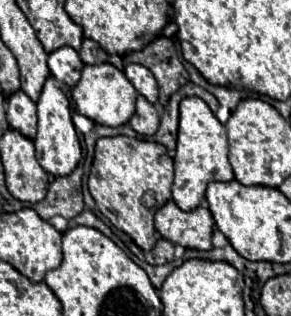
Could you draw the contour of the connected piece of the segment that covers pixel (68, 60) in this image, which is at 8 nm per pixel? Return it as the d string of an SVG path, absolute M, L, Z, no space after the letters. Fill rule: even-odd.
M63 46L49 54L49 70L57 80L61 80L73 88L81 76L83 62L71 46Z

